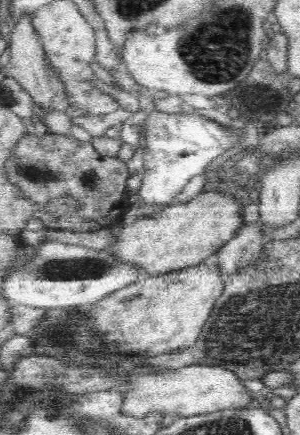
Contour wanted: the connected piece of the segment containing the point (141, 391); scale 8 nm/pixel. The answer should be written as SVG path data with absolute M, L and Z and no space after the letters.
M188 366L177 371L161 373L135 373L129 375L125 385L125 403L122 409L141 417L147 411L165 411L175 416L213 413L256 406L255 393L233 371L220 366Z

